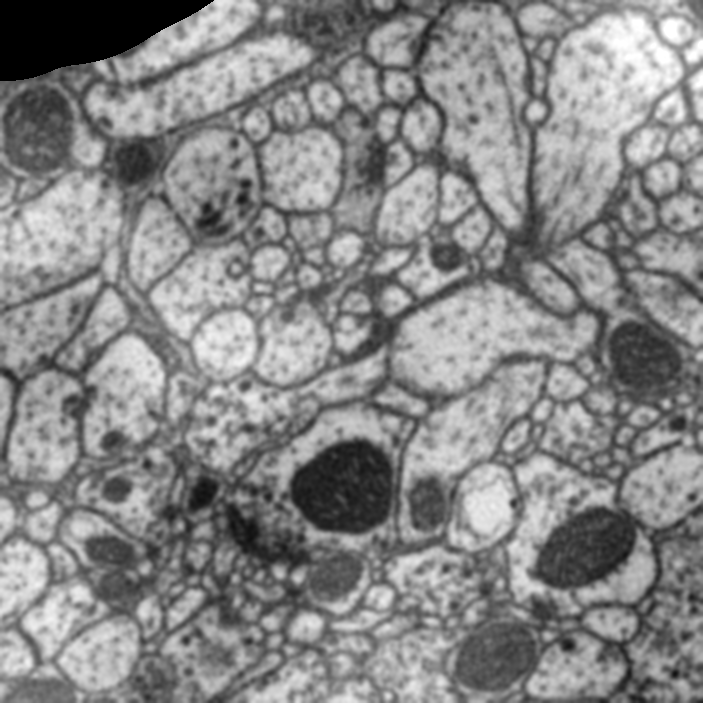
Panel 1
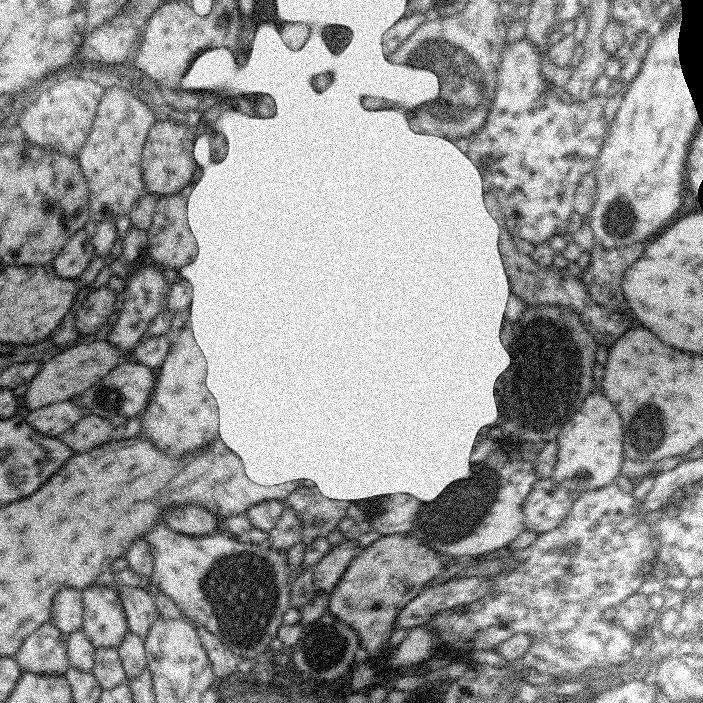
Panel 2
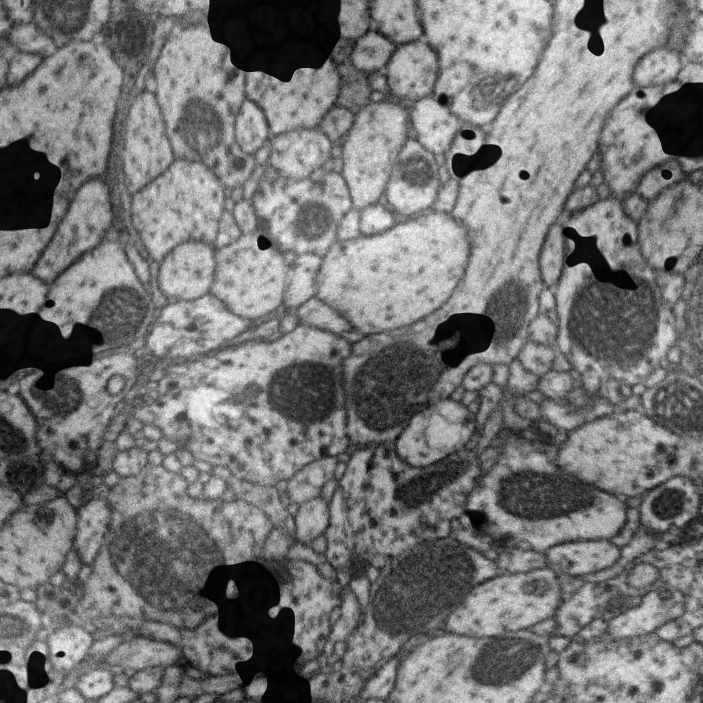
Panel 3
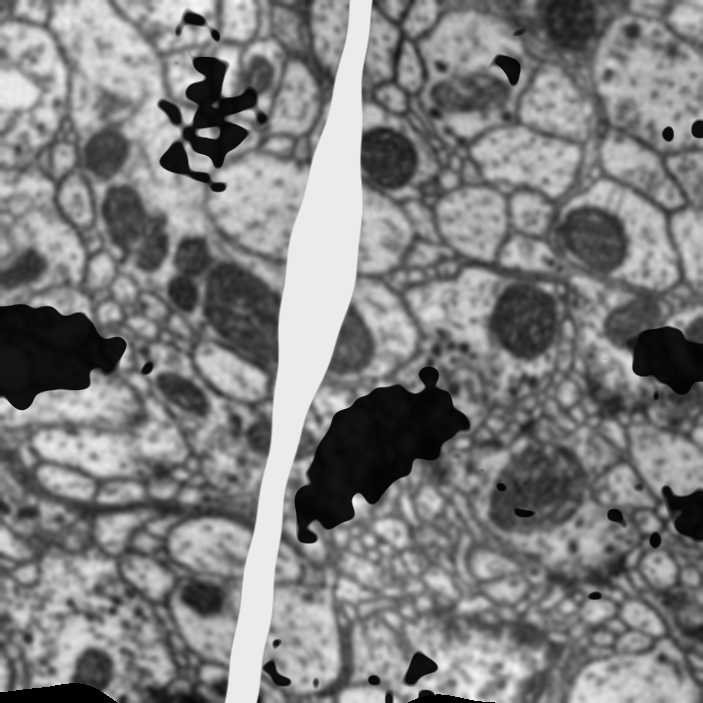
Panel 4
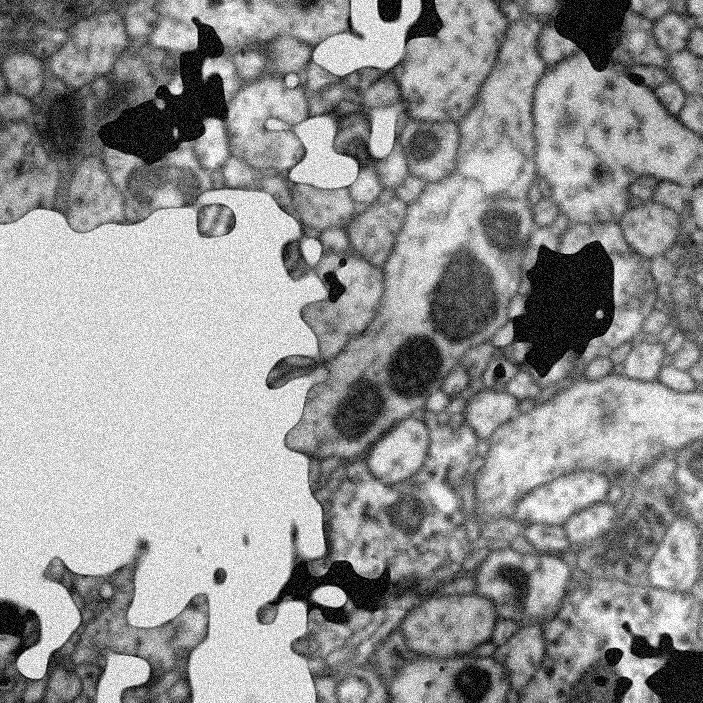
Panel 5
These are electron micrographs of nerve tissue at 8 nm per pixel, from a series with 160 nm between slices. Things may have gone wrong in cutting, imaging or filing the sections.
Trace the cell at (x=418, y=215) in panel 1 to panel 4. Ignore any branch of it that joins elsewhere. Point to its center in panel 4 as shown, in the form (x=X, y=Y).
(x=294, y=107)

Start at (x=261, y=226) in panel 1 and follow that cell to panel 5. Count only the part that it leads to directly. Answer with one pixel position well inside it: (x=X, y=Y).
(x=213, y=145)

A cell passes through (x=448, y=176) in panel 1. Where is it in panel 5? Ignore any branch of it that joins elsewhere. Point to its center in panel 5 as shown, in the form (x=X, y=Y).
(x=393, y=167)

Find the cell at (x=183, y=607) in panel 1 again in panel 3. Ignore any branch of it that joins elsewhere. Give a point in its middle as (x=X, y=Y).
(x=95, y=516)

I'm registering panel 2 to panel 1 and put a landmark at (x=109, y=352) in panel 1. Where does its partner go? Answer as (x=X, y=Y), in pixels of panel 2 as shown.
(x=143, y=39)

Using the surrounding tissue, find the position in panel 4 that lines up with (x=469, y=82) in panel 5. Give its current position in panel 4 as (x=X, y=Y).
(x=133, y=22)

